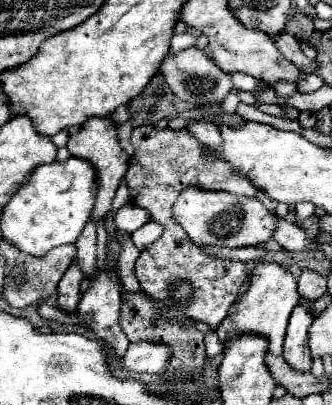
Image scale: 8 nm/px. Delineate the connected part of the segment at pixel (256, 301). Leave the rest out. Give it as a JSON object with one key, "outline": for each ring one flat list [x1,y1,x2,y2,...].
{"outline":[[260,261,252,273,250,273,250,287,242,297,238,297,232,303,232,309,228,311,226,319,218,327,220,341,228,341,236,333,258,333,268,339,268,351,274,355,282,353,284,333,288,327,288,317,294,309,294,305,300,301,298,283,294,275,288,271,288,267,274,263,274,261]]}

